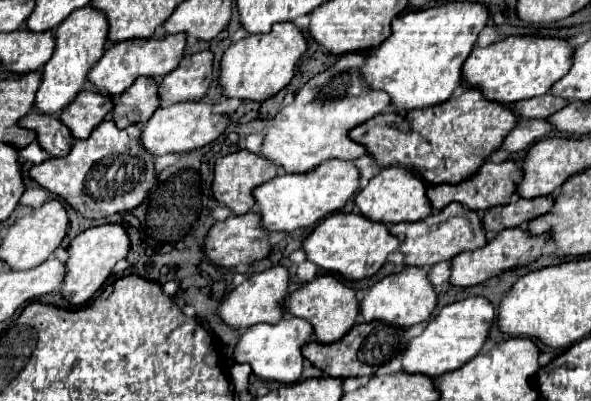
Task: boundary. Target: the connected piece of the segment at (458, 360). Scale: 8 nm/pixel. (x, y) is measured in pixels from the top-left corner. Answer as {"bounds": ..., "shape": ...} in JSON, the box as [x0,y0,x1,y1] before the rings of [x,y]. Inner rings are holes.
{"bounds":[402,296,496,378],"shape":[[[472,296],[454,304],[444,306],[418,334],[414,340],[410,340],[408,348],[402,354],[402,366],[406,372],[412,374],[426,374],[430,378],[438,378],[454,368],[460,368],[466,364],[466,360],[474,358],[484,342],[490,336],[492,324],[496,320],[496,310],[490,300],[482,296]]]}

